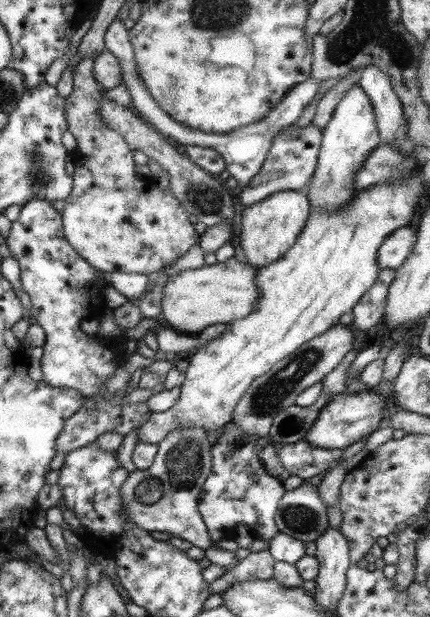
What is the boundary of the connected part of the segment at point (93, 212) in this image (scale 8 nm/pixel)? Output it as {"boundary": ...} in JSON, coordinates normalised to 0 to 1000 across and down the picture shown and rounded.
{"boundary":[[[205,88],[167,110],[167,147],[147,164],[156,211],[170,219],[177,238],[167,250],[172,284],[163,314],[147,324],[142,365],[149,389],[205,429],[235,441],[340,444],[395,429],[460,391],[460,381],[437,358],[437,345],[388,305],[367,305],[351,287],[321,287],[312,280],[309,245],[293,229],[260,209],[251,209],[228,190],[235,141],[214,118],[219,88]]]}

